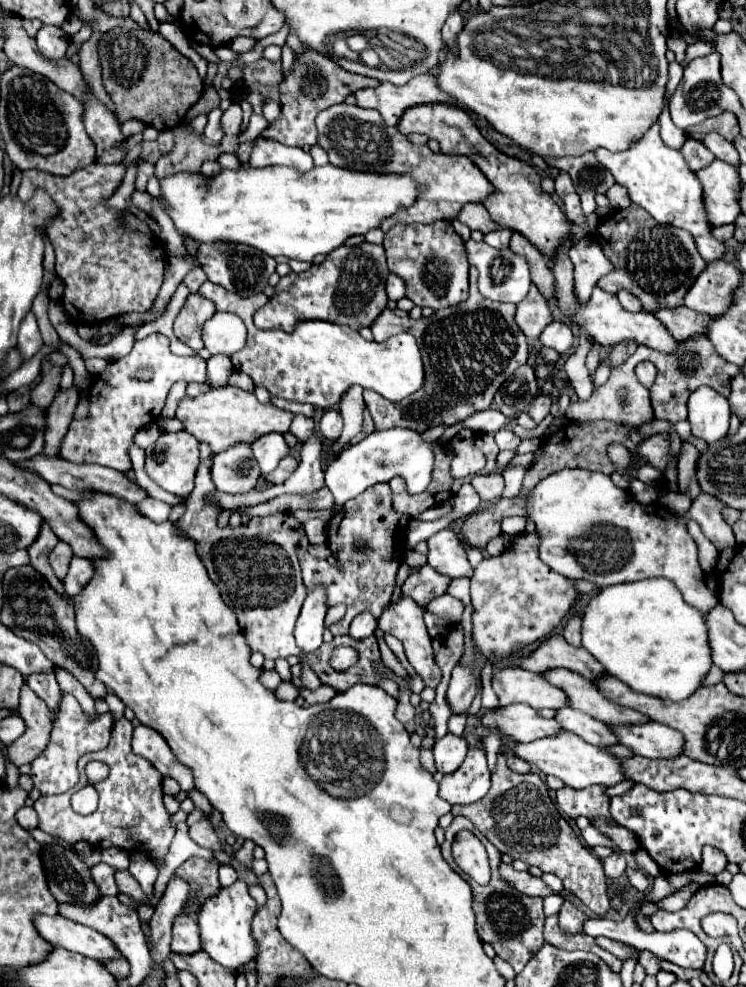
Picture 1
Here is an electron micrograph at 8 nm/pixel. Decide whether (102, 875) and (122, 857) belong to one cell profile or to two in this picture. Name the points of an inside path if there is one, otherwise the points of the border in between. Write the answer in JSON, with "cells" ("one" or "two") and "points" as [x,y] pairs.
{"cells":"two","points":[[90,867],[98,865],[99,863],[106,863],[112,866],[112,868],[115,868],[116,870]]}

